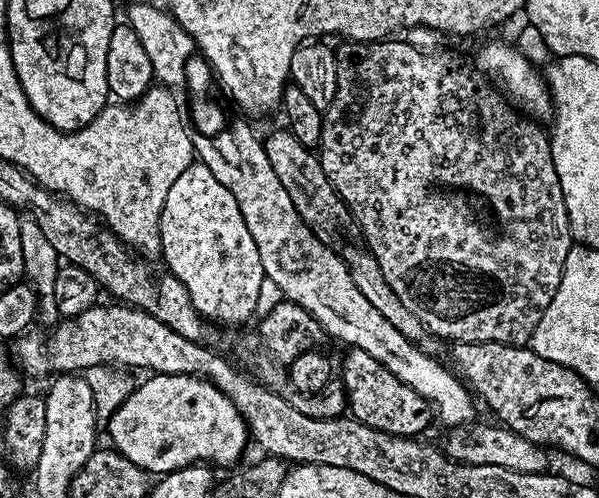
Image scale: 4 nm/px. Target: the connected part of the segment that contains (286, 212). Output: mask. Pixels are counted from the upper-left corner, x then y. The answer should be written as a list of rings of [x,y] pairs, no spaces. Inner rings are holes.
[[[233,118],[226,129],[216,136],[206,136],[197,132],[193,132],[191,136],[192,148],[197,160],[206,165],[210,173],[226,189],[229,189],[230,193],[234,194],[238,209],[242,212],[242,219],[246,223],[246,229],[249,230],[250,237],[258,248],[258,257],[261,258],[267,282],[271,286],[273,283],[284,294],[281,296],[287,302],[297,303],[302,309],[306,309],[306,313],[313,315],[329,340],[337,339],[338,342],[345,343],[345,348],[370,353],[374,361],[390,369],[390,373],[394,373],[394,377],[398,377],[404,385],[410,385],[410,389],[414,389],[426,402],[432,404],[435,418],[439,422],[441,419],[446,425],[445,428],[462,427],[466,423],[473,422],[477,418],[476,407],[472,404],[474,395],[463,378],[451,370],[448,372],[438,360],[431,359],[423,351],[425,349],[423,346],[402,337],[402,333],[398,333],[398,329],[394,329],[394,325],[390,325],[390,321],[386,321],[386,317],[382,317],[382,313],[378,313],[378,309],[374,309],[374,305],[370,305],[370,301],[362,297],[358,285],[354,285],[354,277],[350,277],[350,271],[344,264],[341,252],[331,251],[320,240],[321,236],[308,227],[306,221],[302,221],[298,209],[294,209],[294,201],[290,201],[282,181],[278,181],[274,169],[271,168],[263,140],[256,137],[253,129],[244,120]]]

